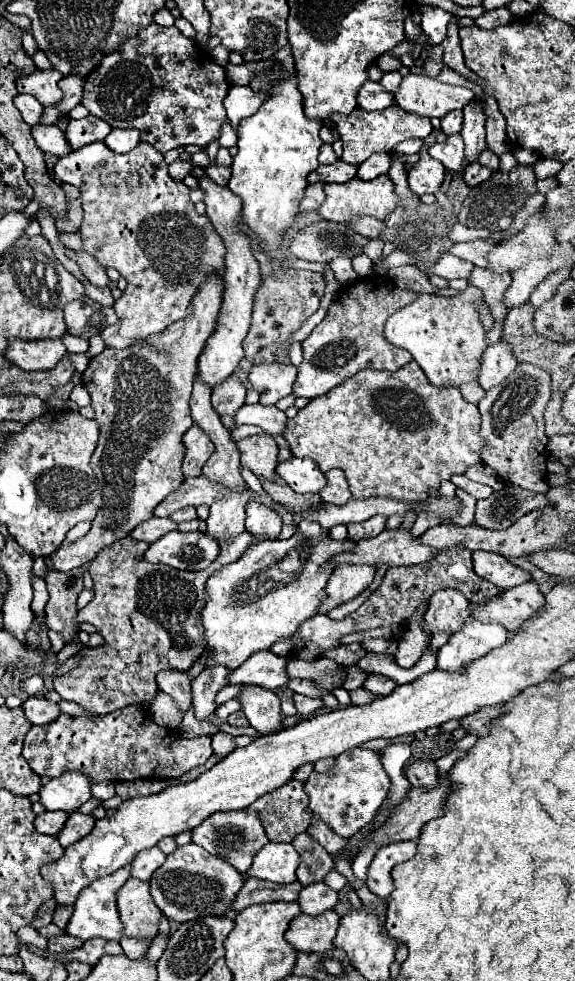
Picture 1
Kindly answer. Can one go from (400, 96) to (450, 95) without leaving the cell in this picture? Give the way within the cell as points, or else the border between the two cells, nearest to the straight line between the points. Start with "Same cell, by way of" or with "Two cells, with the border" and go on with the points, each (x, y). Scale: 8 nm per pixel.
Same cell, by way of (421, 84)

